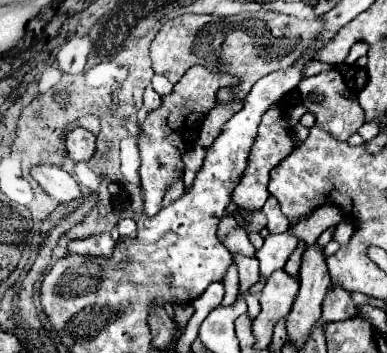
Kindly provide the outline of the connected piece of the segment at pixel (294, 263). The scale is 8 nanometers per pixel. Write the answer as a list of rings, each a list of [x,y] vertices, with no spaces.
[[[298,244],[298,250],[290,256],[290,260],[286,262],[286,266],[284,266],[284,270],[288,270],[290,274],[294,274],[294,276],[298,276],[298,272],[300,272],[300,260],[302,260],[302,252],[304,252],[304,246],[300,246]]]

